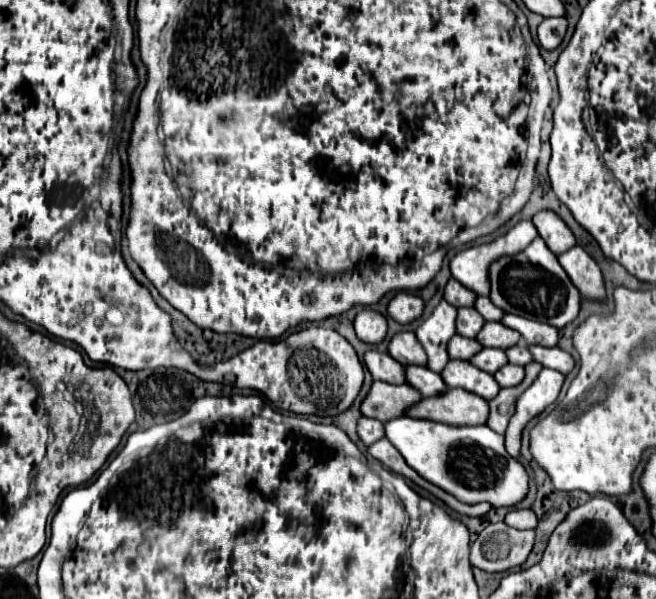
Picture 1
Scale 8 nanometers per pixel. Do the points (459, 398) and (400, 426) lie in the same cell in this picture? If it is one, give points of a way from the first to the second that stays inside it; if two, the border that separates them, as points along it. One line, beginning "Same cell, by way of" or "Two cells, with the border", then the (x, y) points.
Two cells, with the border (404, 414), (407, 415), (407, 417), (426, 419), (429, 421), (438, 421), (439, 423), (446, 423), (454, 426), (473, 426), (486, 424)

